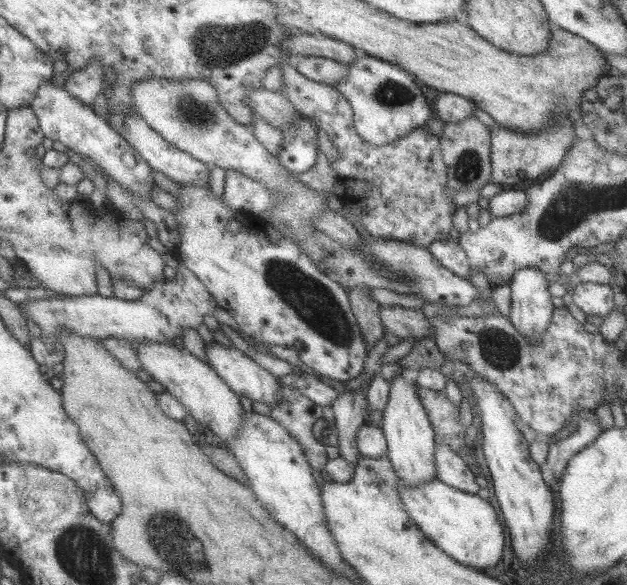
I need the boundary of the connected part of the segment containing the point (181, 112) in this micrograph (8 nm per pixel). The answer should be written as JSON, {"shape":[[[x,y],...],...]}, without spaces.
{"shape":[[[142,79],[133,84],[132,102],[137,113],[169,143],[186,151],[203,163],[242,172],[254,180],[266,184],[268,190],[282,194],[282,201],[271,217],[283,221],[298,234],[294,239],[300,245],[300,236],[310,236],[319,231],[311,223],[317,215],[328,209],[325,193],[314,191],[298,180],[297,175],[282,166],[279,157],[272,156],[257,139],[252,127],[239,123],[229,109],[221,103],[219,92],[208,79]]]}

